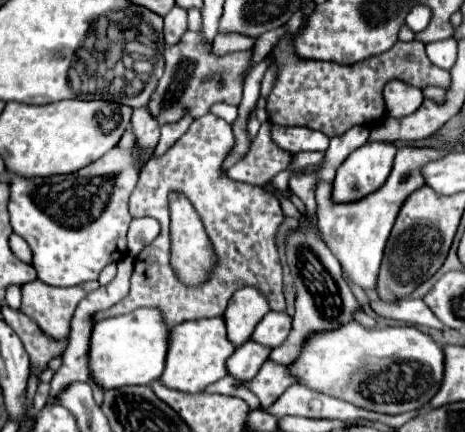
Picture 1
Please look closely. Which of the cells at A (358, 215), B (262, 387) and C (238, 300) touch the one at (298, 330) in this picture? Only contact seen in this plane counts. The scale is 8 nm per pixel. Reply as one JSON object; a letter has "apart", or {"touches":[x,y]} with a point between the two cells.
{"A":{"touches":[332,253]},"B":{"touches":[278,363]},"C":"apart"}

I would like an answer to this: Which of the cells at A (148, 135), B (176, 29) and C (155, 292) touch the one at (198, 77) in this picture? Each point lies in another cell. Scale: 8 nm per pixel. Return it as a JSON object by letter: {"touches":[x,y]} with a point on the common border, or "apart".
{"A":{"touches":[153,117]},"B":{"touches":[178,42]},"C":{"touches":[201,115]}}

